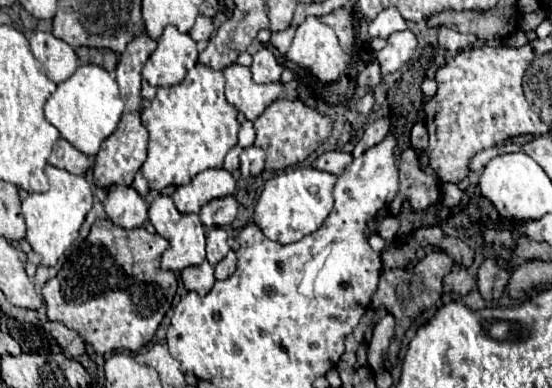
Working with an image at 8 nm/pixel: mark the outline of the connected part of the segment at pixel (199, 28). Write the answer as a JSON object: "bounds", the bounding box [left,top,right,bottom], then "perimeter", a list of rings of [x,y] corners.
{"bounds":[189,17,213,41],"perimeter":[[[199,17],[197,19],[197,25],[189,31],[189,35],[195,39],[195,41],[207,41],[211,35],[213,35],[213,25],[207,17]]]}

